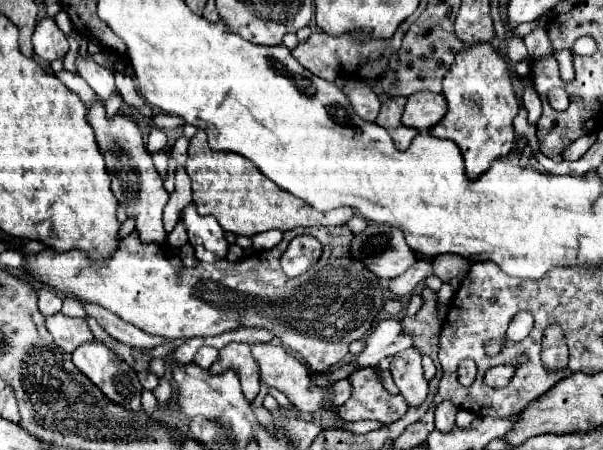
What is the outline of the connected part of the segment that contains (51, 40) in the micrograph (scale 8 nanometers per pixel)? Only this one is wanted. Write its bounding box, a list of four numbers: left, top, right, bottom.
[33,16,69,62]

